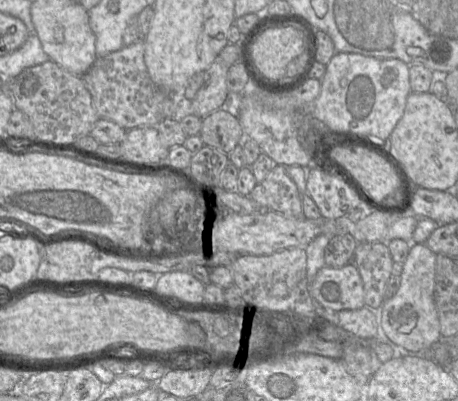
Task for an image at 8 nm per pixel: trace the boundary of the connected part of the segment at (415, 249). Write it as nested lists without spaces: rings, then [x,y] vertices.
[[[425,243],[411,244],[404,263],[401,284],[397,293],[381,306],[381,328],[390,344],[410,353],[425,353],[441,342],[440,322],[434,301],[436,258]]]

